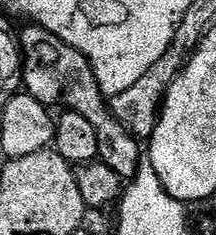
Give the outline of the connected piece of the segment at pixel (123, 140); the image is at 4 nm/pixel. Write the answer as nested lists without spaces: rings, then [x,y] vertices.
[[[26,24],[18,34],[18,45],[22,47],[23,89],[47,108],[63,108],[84,116],[96,131],[97,159],[116,172],[123,180],[132,180],[138,172],[142,157],[139,139],[128,132],[110,114],[106,96],[88,64],[88,60],[76,48],[64,44],[43,26]]]

